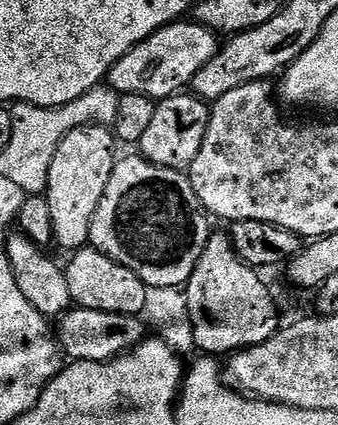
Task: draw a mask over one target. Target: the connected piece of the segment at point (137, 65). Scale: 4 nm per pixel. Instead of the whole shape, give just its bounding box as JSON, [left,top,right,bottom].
[108,19,220,99]

